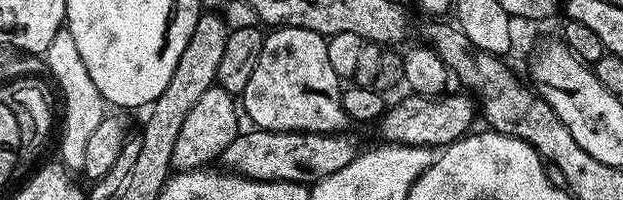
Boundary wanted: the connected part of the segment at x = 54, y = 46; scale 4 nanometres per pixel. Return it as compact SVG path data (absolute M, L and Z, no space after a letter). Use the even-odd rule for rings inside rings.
M65 27L59 29L57 35L53 35L53 43L49 43L45 54L45 69L55 76L55 81L63 92L63 142L59 145L59 153L63 156L60 157L62 164L71 171L82 170L85 163L85 143L89 143L97 123L103 121L105 102L93 79L89 79L89 71L85 71L85 62L77 51L77 43Z

